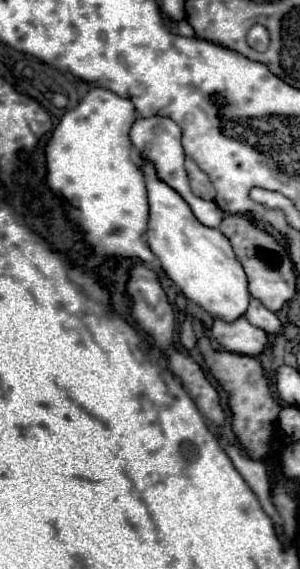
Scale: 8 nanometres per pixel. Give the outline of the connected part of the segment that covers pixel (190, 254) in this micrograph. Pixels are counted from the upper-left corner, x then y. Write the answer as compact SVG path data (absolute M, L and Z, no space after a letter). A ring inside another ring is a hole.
M144 164L144 176L150 202L146 242L160 258L164 272L188 300L202 306L210 316L234 322L244 314L244 310L248 310L250 294L248 278L232 250L232 244L224 234L220 234L220 230L200 224L182 196L156 178L150 164Z

